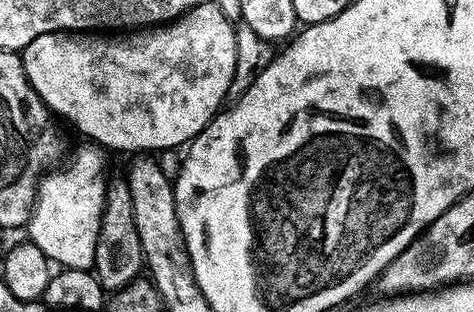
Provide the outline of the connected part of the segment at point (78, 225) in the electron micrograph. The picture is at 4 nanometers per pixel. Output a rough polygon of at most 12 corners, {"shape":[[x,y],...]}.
{"shape":[[78,150],[39,178],[27,240],[91,270],[105,154]]}

